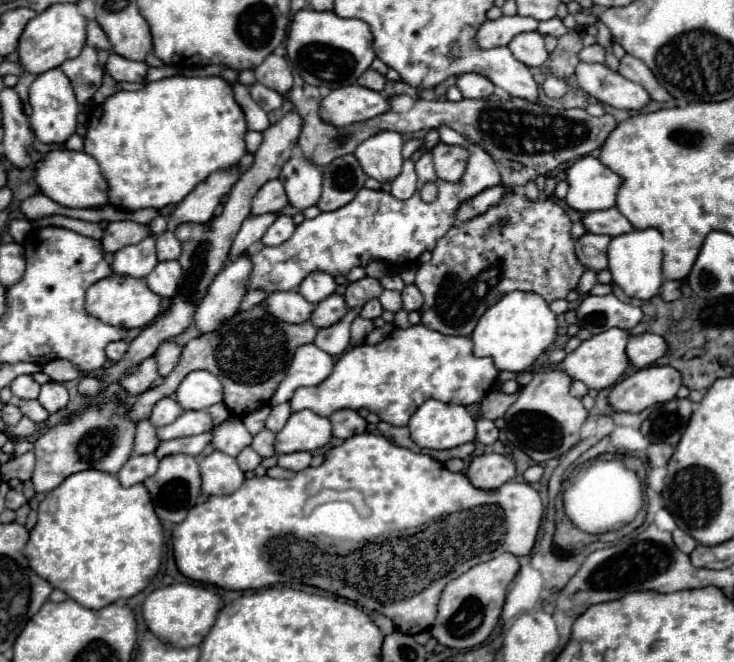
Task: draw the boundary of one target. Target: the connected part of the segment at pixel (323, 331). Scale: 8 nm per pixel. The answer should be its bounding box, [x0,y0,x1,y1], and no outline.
[314,307,361,356]

